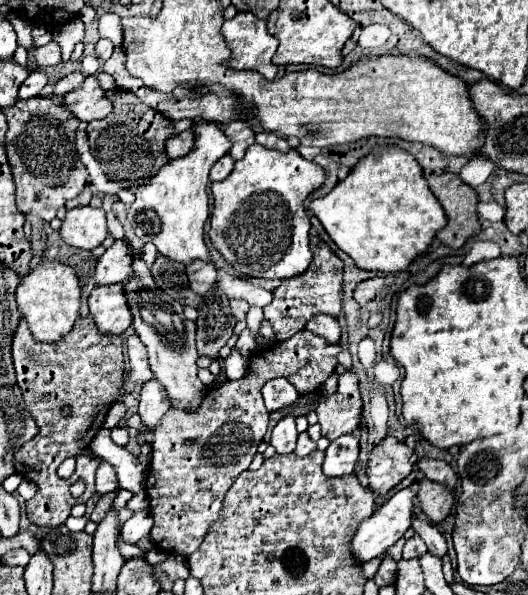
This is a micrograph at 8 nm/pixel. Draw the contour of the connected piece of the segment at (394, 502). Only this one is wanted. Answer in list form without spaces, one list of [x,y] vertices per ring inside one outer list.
[[[412,486],[398,490],[392,498],[388,498],[368,520],[364,520],[352,540],[352,552],[356,556],[358,562],[366,562],[372,560],[376,556],[382,556],[398,538],[404,536],[404,532],[410,528],[412,524],[412,516],[414,516],[414,498],[416,492]]]

